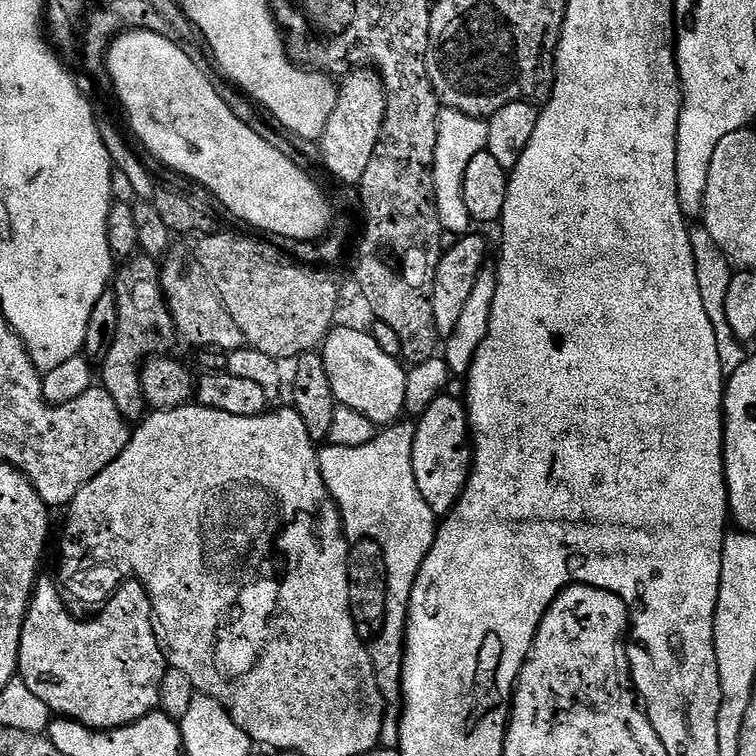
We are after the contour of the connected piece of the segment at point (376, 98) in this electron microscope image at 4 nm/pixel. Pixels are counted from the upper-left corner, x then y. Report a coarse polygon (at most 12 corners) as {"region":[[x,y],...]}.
{"region":[[352,70],[318,141],[329,174],[359,185],[382,143],[380,73]]}

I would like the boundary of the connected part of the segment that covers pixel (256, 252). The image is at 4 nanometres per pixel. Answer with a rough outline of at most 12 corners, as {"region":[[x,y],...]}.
{"region":[[260,240],[197,262],[247,347],[292,362],[337,323],[335,282]]}

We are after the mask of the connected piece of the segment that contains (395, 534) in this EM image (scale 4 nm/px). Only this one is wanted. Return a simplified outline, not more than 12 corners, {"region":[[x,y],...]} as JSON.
{"region":[[415,423],[320,469],[349,538],[382,546],[386,618],[371,641],[379,747],[399,749],[404,639],[438,518],[414,482]]}

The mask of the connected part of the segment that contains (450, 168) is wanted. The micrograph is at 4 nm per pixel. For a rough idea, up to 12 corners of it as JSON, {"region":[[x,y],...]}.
{"region":[[441,111],[432,177],[445,233],[469,231],[462,178],[488,125]]}

